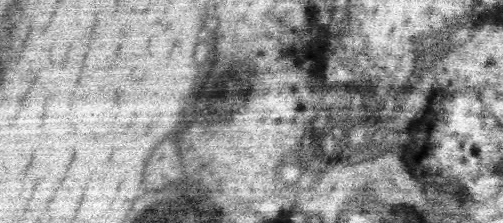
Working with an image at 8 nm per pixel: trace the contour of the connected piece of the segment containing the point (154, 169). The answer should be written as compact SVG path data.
M173 140L161 142L149 156L149 162L145 166L144 188L159 190L167 188L173 182L179 182L179 178L183 176L181 168L183 162L179 156L179 146Z

